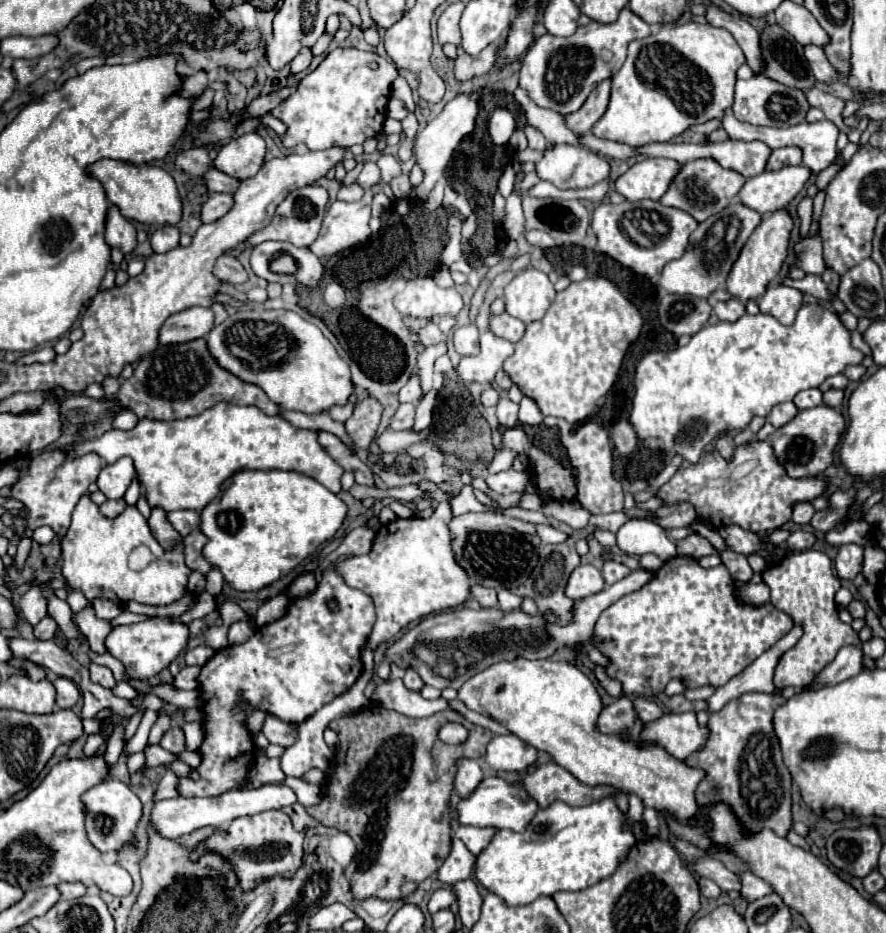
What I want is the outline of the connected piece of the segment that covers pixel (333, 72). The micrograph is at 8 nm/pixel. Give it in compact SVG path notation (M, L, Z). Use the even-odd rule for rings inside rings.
M338 47L330 51L324 61L308 73L294 95L274 107L270 113L288 125L282 143L286 147L306 145L308 149L324 149L334 145L350 147L376 137L386 121L386 105L390 99L390 85L398 77L398 69L388 59L372 51L354 47ZM370 61L382 61L376 71L368 67Z

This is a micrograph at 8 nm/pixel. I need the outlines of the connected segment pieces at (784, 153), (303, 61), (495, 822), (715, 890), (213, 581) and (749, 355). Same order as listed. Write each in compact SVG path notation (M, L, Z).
M780 147L772 151L768 159L768 169L780 169L786 165L800 165L800 163L802 163L802 155L800 151L796 151L796 147Z
M304 47L304 51L300 51L300 55L296 55L296 59L292 59L292 63L290 63L292 65L292 73L296 75L296 73L308 69L310 61L312 61L312 49Z
M486 777L478 789L468 797L468 799L460 799L456 813L458 813L458 821L462 825L472 825L472 827L496 827L496 829L512 829L522 833L528 823L532 821L532 817L536 815L538 807L536 803L532 803L532 799L528 799L528 795L524 795L524 791L520 791L520 787L508 783L502 777Z
M700 879L698 881L698 885L700 885L700 893L704 895L704 897L708 897L708 899L716 899L718 895L720 895L720 887L716 887L716 883L712 881L712 879Z
M212 567L210 573L206 575L206 591L208 591L210 595L218 597L220 591L222 591L222 585L224 585L224 575L220 575L218 567Z
M804 303L796 315L794 325L790 327L784 327L776 317L764 313L742 315L734 323L720 321L698 331L686 347L666 353L654 351L642 357L634 377L636 395L630 423L634 425L640 439L660 437L664 441L666 453L674 451L690 463L696 463L706 445L724 431L744 429L752 417L766 417L776 403L794 399L794 395L802 389L818 387L826 377L838 375L850 365L860 365L862 359L862 351L852 347L850 331L844 327L840 317L818 303Z

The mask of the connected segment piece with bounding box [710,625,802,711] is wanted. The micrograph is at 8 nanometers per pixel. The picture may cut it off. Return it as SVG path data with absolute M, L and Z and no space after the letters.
M794 625L786 637L782 637L774 647L764 651L764 655L760 655L756 661L752 661L740 675L732 677L726 685L718 687L714 691L714 695L710 697L710 711L722 709L728 701L732 701L744 693L752 693L752 691L772 693L776 689L772 683L776 663L780 661L780 655L784 655L784 651L792 649L798 643L800 635L802 635L802 627Z

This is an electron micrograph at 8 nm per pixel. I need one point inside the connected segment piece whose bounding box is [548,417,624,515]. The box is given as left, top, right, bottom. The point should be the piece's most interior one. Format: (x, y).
(588, 445)

